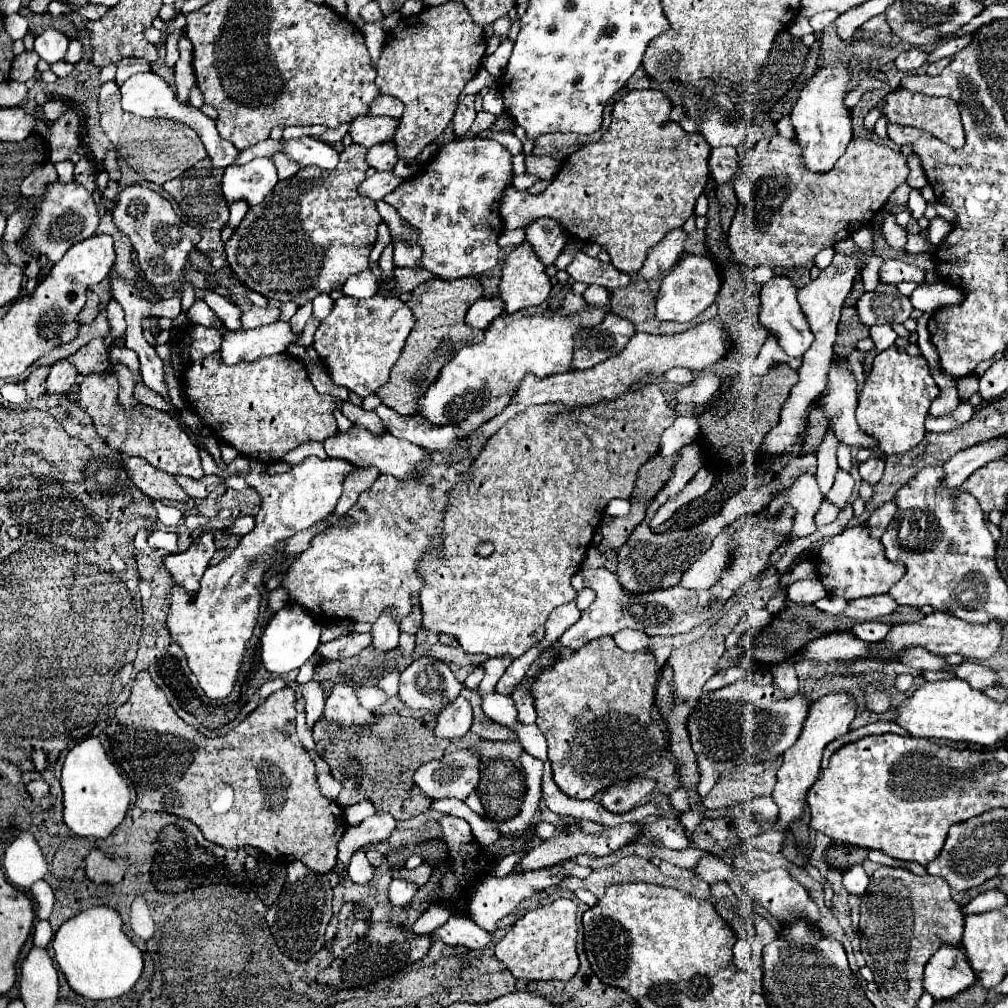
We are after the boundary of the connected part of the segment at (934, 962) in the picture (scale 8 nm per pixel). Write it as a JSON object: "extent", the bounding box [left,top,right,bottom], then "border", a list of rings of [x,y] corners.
{"extent":[924,945,974,1001],"border":[[[942,945],[942,949],[938,949],[926,963],[924,989],[934,1001],[954,999],[958,993],[970,989],[974,981],[974,971],[960,947]]]}

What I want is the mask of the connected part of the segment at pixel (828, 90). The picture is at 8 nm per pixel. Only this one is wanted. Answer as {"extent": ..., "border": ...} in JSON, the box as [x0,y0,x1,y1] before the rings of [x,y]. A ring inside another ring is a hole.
{"extent":[790,61,852,173],"border":[[[836,61],[816,71],[816,75],[802,89],[798,103],[790,113],[802,163],[812,173],[830,171],[836,165],[836,161],[844,155],[848,143],[852,141],[850,109],[844,105],[844,95],[848,91],[850,91],[850,71],[846,69],[846,61]]]}

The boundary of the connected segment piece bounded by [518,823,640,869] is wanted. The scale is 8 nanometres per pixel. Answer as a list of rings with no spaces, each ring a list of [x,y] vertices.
[[[624,823],[624,825],[618,825],[618,827],[604,827],[604,833],[600,833],[600,835],[588,835],[578,825],[570,825],[564,833],[556,835],[552,839],[546,839],[540,845],[532,847],[528,851],[528,855],[520,861],[518,869],[542,869],[542,867],[550,867],[550,865],[562,863],[566,859],[576,859],[580,855],[590,855],[590,857],[610,855],[610,853],[618,851],[620,847],[628,845],[630,837],[634,837],[634,833],[638,833],[638,829],[640,829],[640,825],[636,825],[636,823]]]

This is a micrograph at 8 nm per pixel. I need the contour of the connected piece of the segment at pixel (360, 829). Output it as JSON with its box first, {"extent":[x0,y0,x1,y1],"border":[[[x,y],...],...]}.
{"extent":[338,813,396,867],"border":[[[384,813],[384,815],[372,815],[368,819],[364,819],[360,825],[350,827],[344,837],[340,839],[338,845],[338,861],[347,867],[350,863],[350,857],[356,849],[368,845],[368,843],[378,843],[388,839],[388,835],[394,831],[396,821],[392,815]]]}

